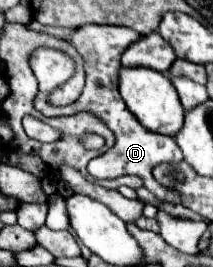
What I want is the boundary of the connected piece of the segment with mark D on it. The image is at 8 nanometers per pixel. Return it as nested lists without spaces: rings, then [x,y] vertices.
[[[85,24],[79,26],[75,32],[71,32],[69,36],[65,36],[63,40],[73,44],[75,50],[81,54],[83,58],[83,66],[85,66],[85,88],[83,94],[77,102],[73,102],[71,106],[65,108],[57,108],[51,106],[49,102],[43,100],[33,100],[35,110],[39,110],[43,116],[47,118],[57,118],[57,116],[71,116],[77,112],[89,112],[93,116],[97,116],[105,126],[109,126],[113,130],[113,134],[117,136],[117,142],[105,154],[93,158],[87,170],[93,178],[117,178],[123,175],[139,176],[145,184],[145,188],[149,192],[153,192],[157,198],[167,198],[173,204],[179,204],[179,194],[159,186],[153,180],[153,166],[159,162],[179,162],[183,160],[181,150],[177,146],[177,142],[173,140],[173,136],[165,136],[165,134],[157,134],[147,130],[145,126],[139,124],[139,120],[129,112],[129,108],[125,106],[121,94],[117,92],[117,68],[119,66],[119,58],[123,54],[123,50],[137,42],[141,38],[141,34],[137,34],[131,28],[123,28],[123,26],[99,26],[99,24]]]

